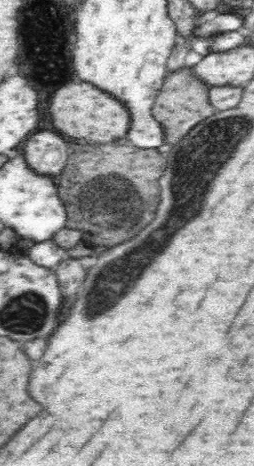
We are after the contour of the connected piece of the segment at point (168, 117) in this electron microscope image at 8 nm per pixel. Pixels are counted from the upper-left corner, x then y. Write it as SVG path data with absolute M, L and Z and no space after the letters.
M193 67L167 72L151 105L152 115L165 128L166 143L175 144L193 125L213 116L215 108L209 102L209 89L208 84L193 71Z

